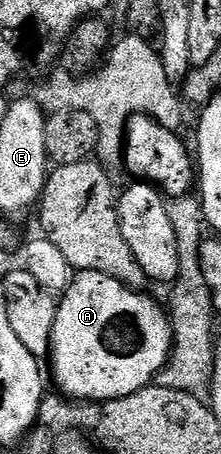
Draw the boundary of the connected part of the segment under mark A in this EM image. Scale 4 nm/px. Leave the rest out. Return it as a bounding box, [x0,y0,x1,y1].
[49,270,173,403]

